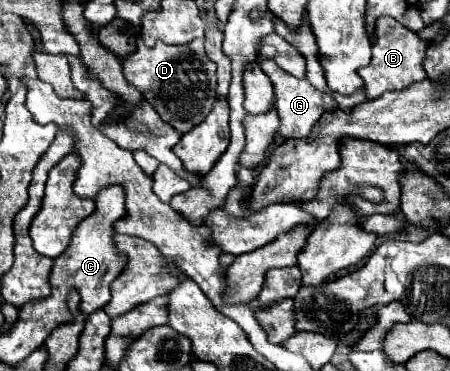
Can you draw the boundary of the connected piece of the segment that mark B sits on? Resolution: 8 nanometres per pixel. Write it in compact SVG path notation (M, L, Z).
M389 16L379 18L377 26L375 26L373 58L371 58L369 66L359 70L359 76L365 82L367 100L375 100L387 90L403 90L403 88L411 86L413 82L419 82L419 80L427 78L425 72L423 72L423 66L421 66L425 48L427 48L427 42L419 40L415 32L403 28L397 20L391 20Z

